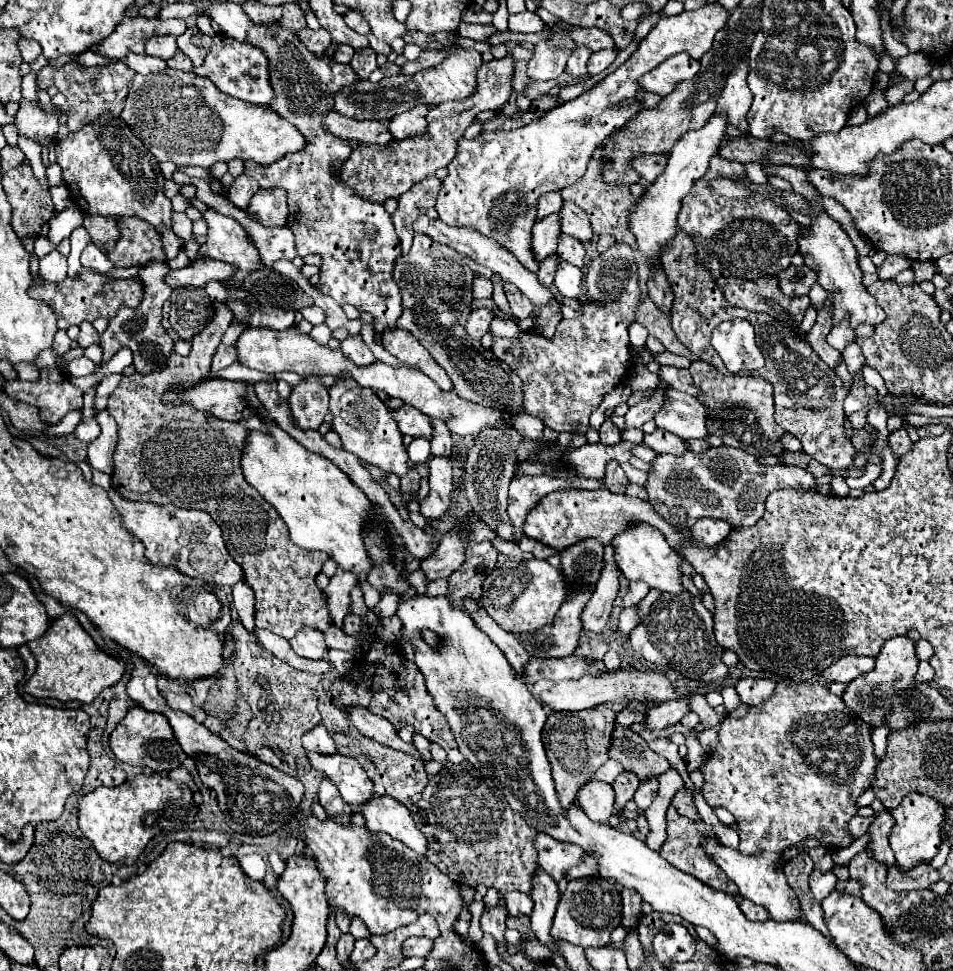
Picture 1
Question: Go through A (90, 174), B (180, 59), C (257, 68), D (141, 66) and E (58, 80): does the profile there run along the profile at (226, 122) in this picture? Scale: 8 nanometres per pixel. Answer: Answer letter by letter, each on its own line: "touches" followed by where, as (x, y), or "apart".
A: touches (140, 139)
B: touches (178, 69)
C: touches (226, 93)
D: touches (151, 72)
E: touches (127, 94)

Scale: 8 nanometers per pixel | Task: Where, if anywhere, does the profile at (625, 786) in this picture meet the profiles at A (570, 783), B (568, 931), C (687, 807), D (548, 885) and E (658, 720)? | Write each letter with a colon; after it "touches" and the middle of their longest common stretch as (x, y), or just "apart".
A: apart
B: apart
C: apart
D: apart
E: apart

